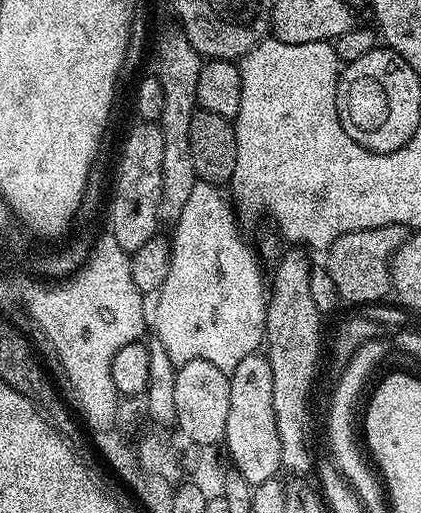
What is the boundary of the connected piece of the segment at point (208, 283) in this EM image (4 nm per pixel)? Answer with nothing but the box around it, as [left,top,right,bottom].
[155,182,268,373]

